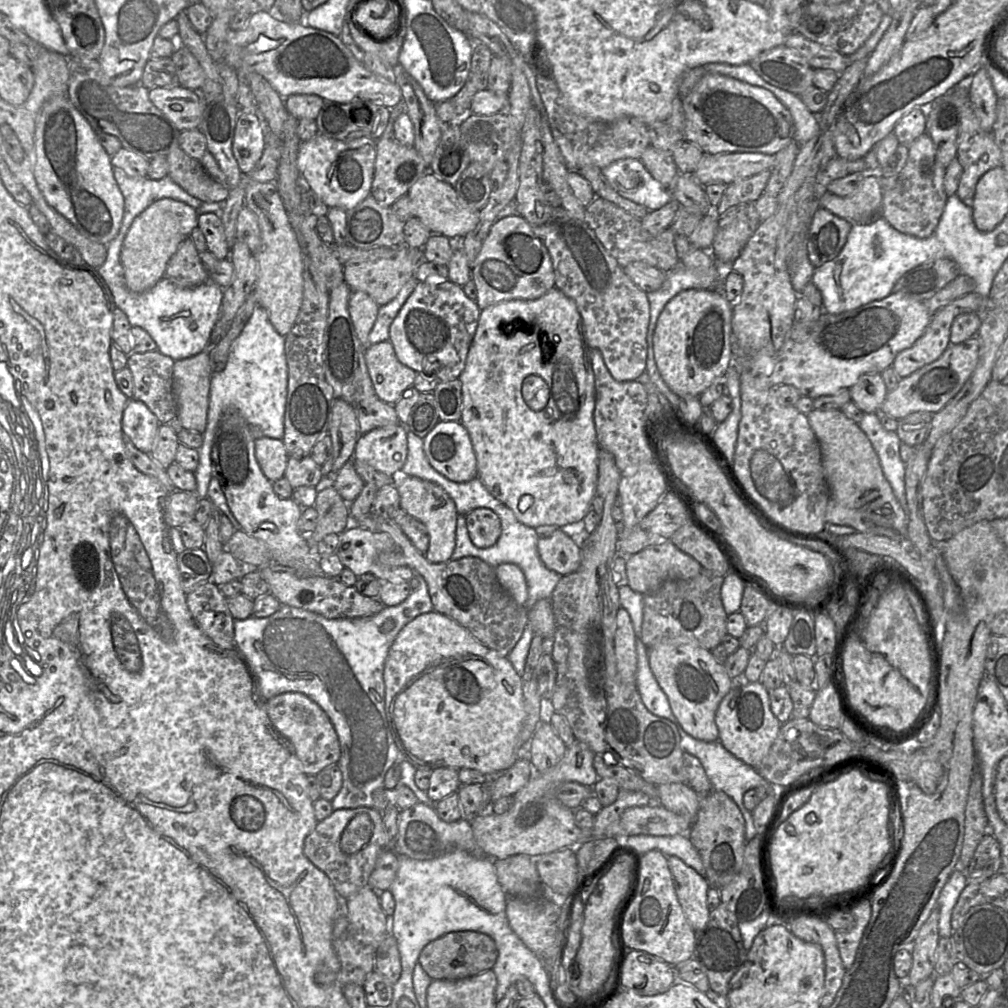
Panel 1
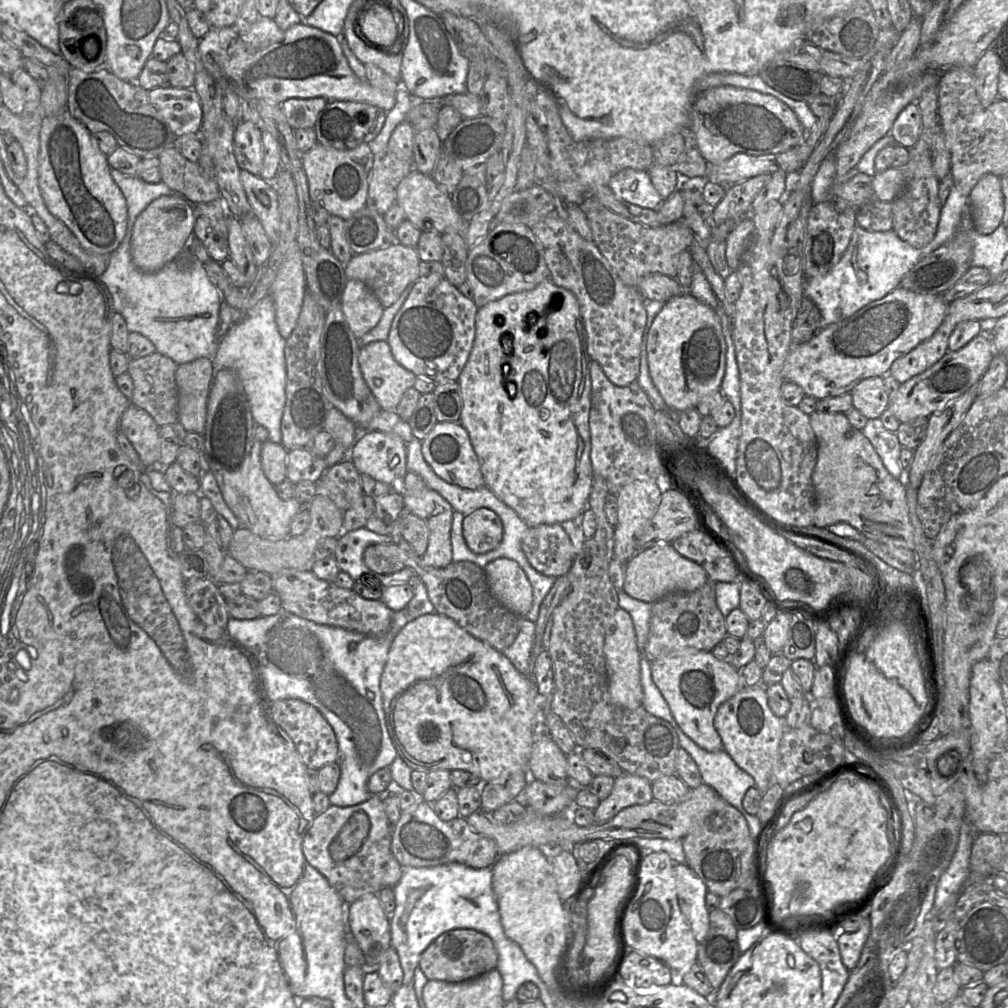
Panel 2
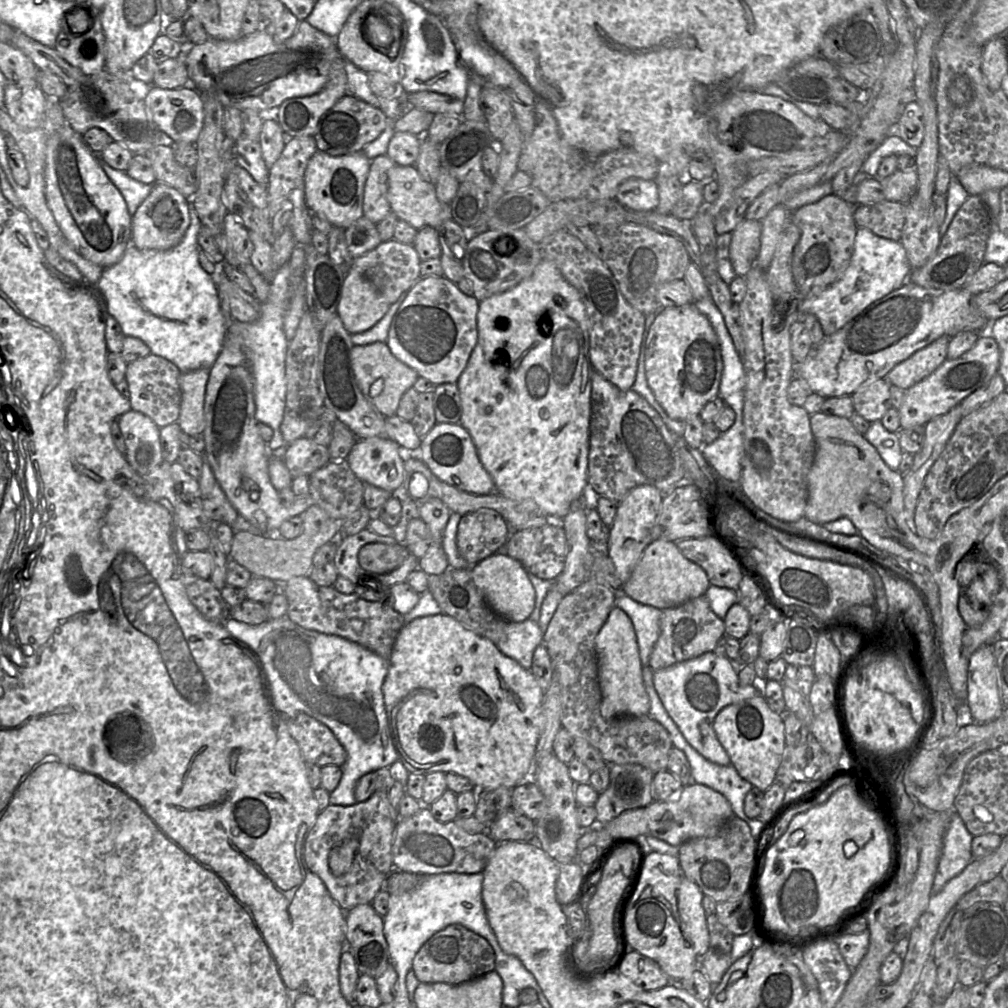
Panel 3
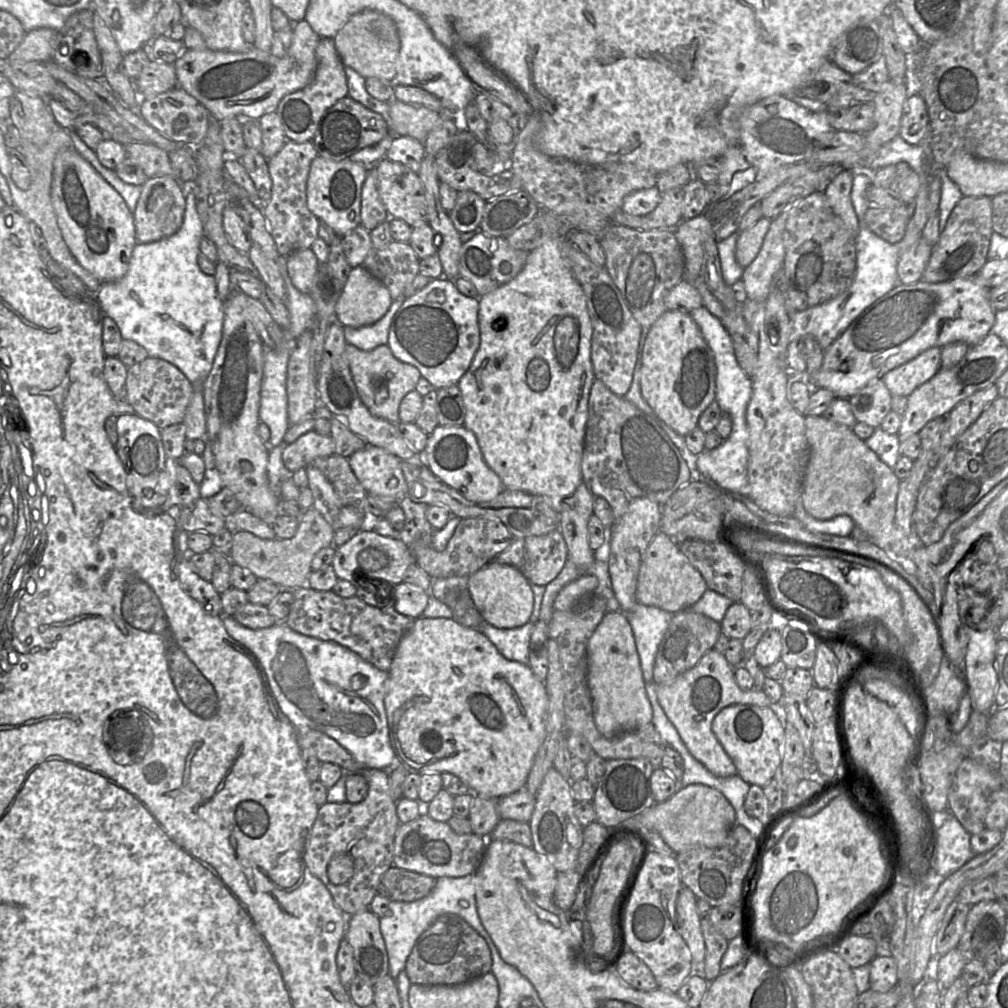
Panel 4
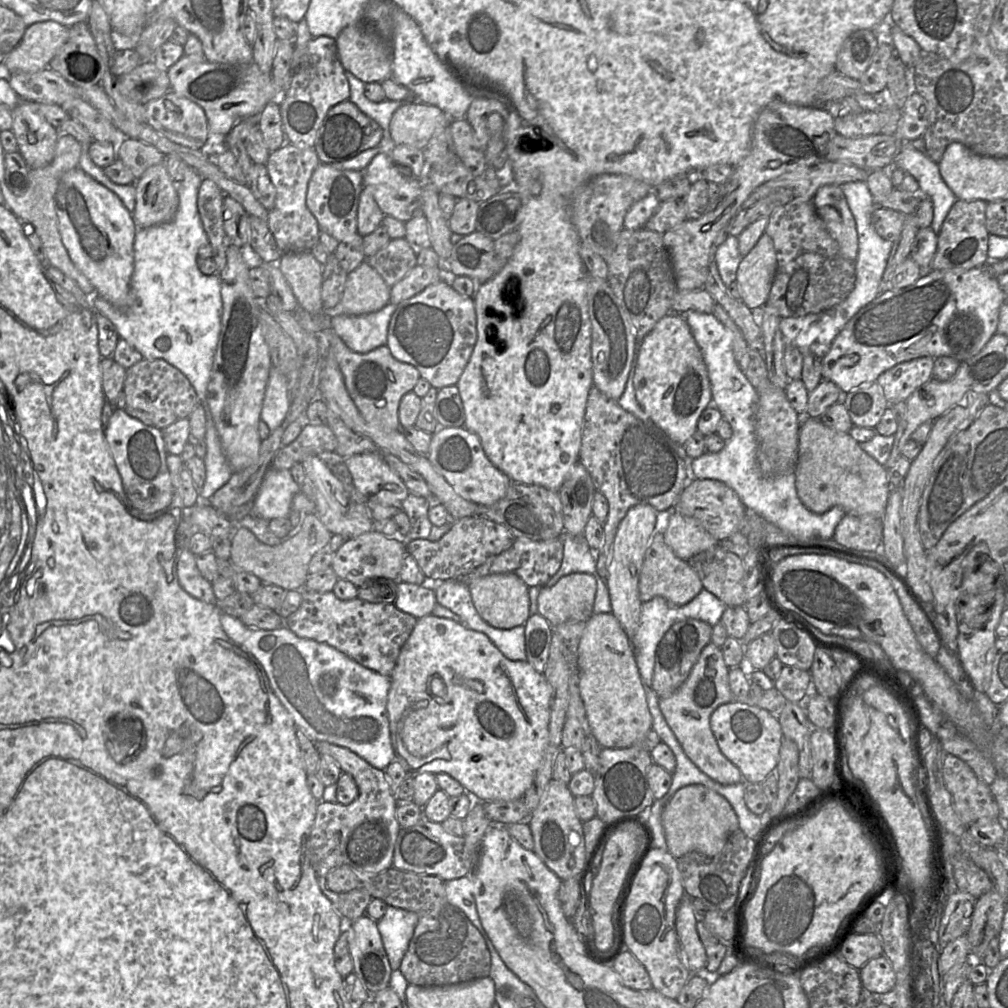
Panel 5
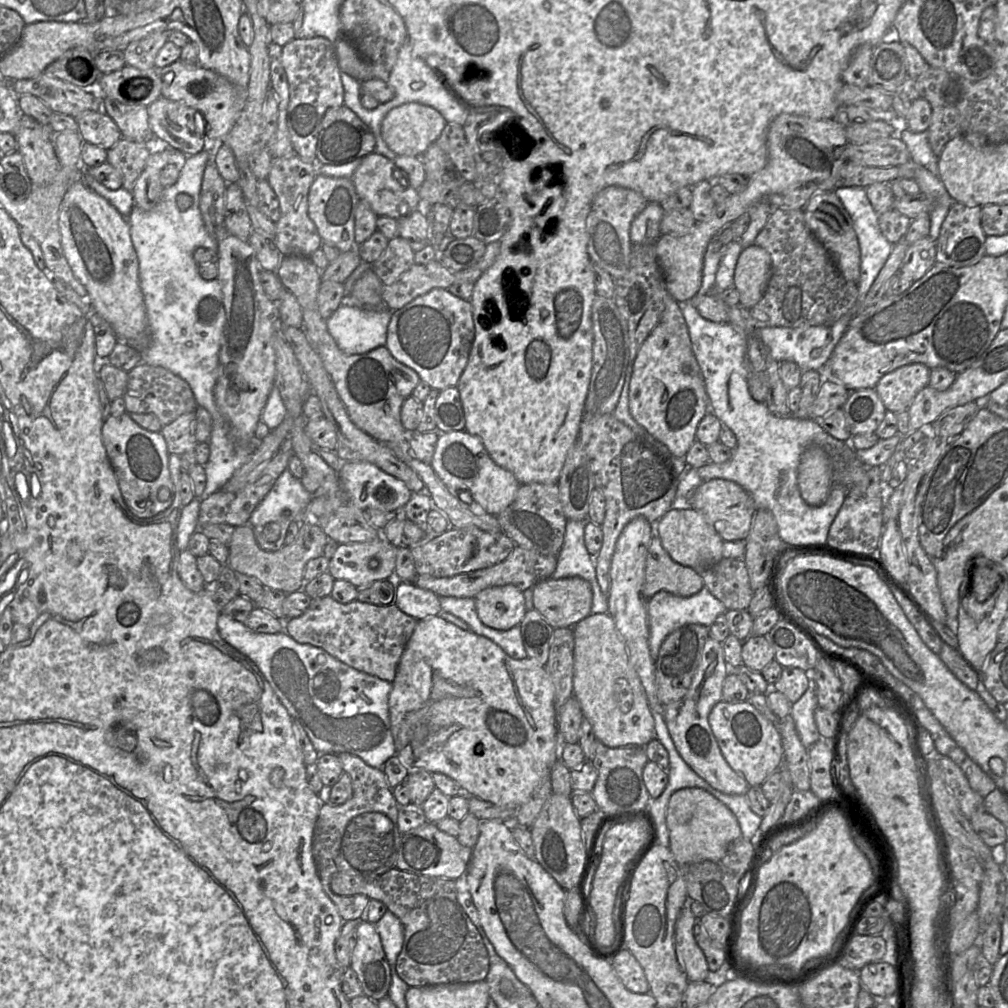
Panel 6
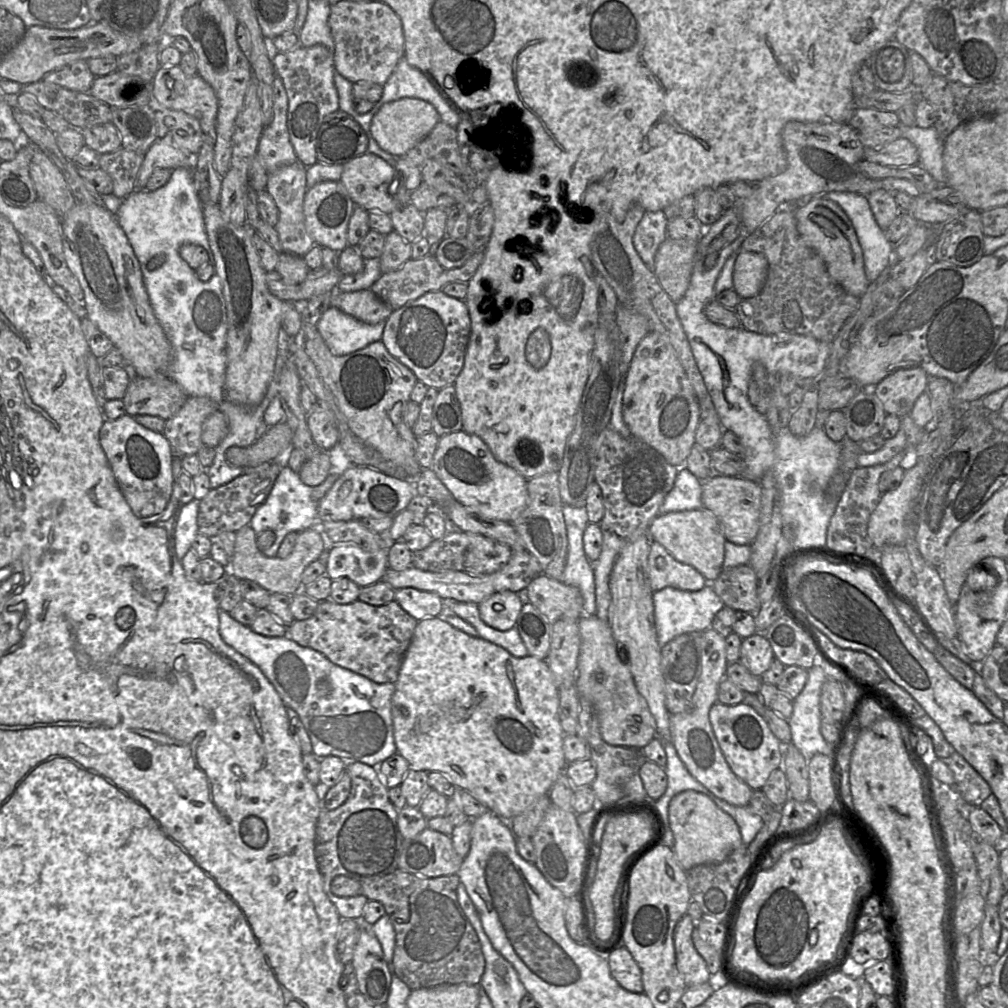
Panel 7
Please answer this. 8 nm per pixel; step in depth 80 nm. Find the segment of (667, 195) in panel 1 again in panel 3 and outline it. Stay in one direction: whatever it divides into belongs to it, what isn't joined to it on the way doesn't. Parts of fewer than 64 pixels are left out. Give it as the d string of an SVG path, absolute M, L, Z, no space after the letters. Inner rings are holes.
M629 178L619 185L616 200L628 210L654 211L659 204L656 180Z

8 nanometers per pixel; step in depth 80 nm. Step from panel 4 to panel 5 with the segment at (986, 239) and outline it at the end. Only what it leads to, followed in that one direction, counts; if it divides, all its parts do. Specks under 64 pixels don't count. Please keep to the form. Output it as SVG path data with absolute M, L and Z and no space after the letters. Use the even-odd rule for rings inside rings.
M957 199L951 207L940 232L937 251L932 261L932 270L969 270L989 263L988 239L985 211L988 202L984 200L965 201Z

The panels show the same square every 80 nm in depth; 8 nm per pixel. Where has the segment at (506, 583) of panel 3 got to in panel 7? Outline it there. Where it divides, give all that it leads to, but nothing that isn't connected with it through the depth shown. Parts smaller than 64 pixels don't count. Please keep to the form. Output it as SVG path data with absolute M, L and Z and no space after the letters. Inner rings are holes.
M501 591L479 603L478 609L485 624L499 631L508 631L515 626L522 605L517 593Z

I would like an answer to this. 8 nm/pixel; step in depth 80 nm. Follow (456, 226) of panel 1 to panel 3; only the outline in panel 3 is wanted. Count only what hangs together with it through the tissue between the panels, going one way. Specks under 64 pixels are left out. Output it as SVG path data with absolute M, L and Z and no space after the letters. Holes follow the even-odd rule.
M394 165L389 169L387 198L391 212L417 230L426 226L437 229L444 221L451 219L450 205L437 198L435 185L423 180L414 166Z

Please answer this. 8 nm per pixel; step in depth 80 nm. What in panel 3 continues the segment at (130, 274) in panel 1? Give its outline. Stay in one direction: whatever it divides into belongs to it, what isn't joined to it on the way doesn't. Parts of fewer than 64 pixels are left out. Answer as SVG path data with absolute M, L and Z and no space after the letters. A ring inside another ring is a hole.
M156 182L132 216L131 241L142 250L168 250L176 246L190 225L190 200L173 187Z

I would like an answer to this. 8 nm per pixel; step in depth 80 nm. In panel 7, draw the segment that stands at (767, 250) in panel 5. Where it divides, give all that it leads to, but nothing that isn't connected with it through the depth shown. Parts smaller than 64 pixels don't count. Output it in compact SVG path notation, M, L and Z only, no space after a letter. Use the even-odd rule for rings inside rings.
M738 252L733 268L733 289L740 299L751 298L759 294L768 273L768 261L760 253Z

